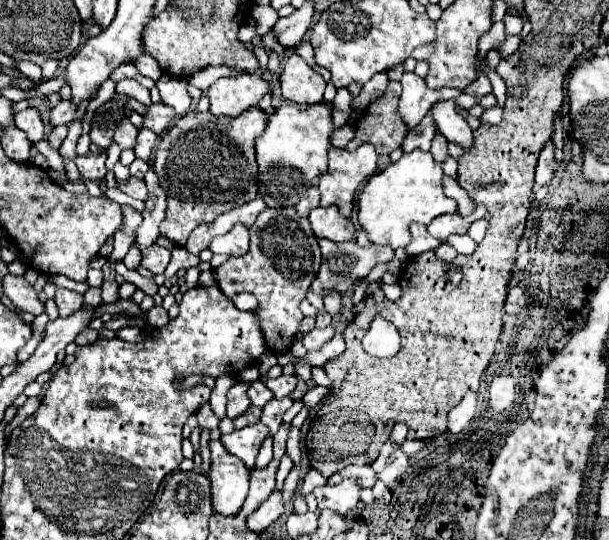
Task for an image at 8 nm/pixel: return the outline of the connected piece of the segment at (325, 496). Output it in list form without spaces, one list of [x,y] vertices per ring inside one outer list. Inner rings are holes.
[[[343,480],[337,486],[321,486],[315,492],[317,508],[319,510],[333,510],[337,514],[347,514],[351,508],[357,506],[359,500],[359,486],[353,480]]]

